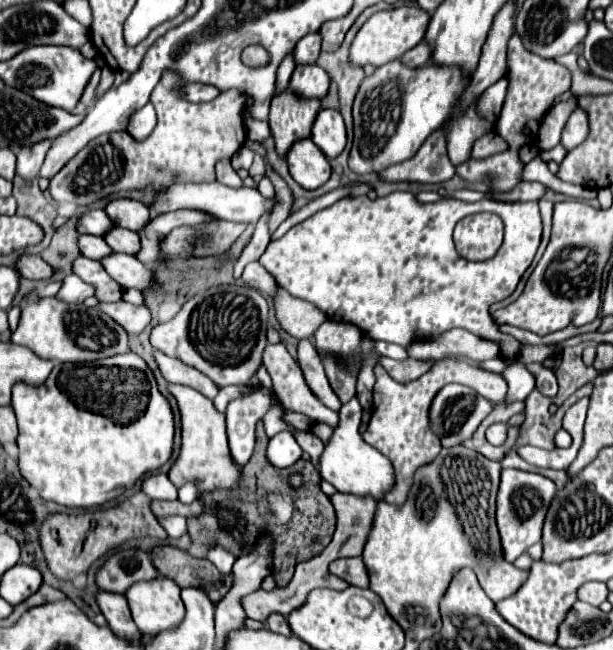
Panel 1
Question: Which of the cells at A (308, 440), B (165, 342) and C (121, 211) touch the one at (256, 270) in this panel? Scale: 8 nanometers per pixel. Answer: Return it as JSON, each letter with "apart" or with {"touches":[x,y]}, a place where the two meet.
{"A":"apart","B":{"touches":[253,288]},"C":"apart"}

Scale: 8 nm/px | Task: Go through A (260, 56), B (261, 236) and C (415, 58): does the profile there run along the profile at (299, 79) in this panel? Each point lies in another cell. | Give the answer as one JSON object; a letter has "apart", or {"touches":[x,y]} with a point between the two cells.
{"A":"apart","B":"apart","C":"apart"}

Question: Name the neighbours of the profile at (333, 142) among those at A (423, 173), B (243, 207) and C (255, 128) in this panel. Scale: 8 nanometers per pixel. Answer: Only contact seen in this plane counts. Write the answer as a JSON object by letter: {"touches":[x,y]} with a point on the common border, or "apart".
{"A":"apart","B":"apart","C":"apart"}

